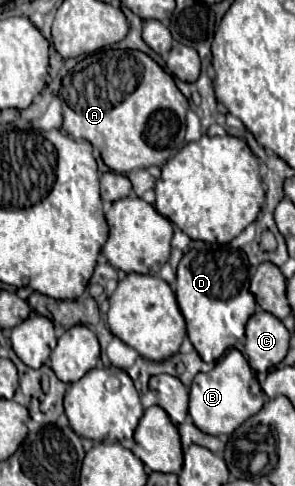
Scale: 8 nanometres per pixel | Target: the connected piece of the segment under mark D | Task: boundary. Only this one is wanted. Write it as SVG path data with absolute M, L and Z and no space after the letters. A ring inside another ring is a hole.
M208 244L190 248L178 264L176 298L188 324L188 338L204 362L216 362L228 348L244 338L244 326L256 302L248 290L250 264L242 250Z

